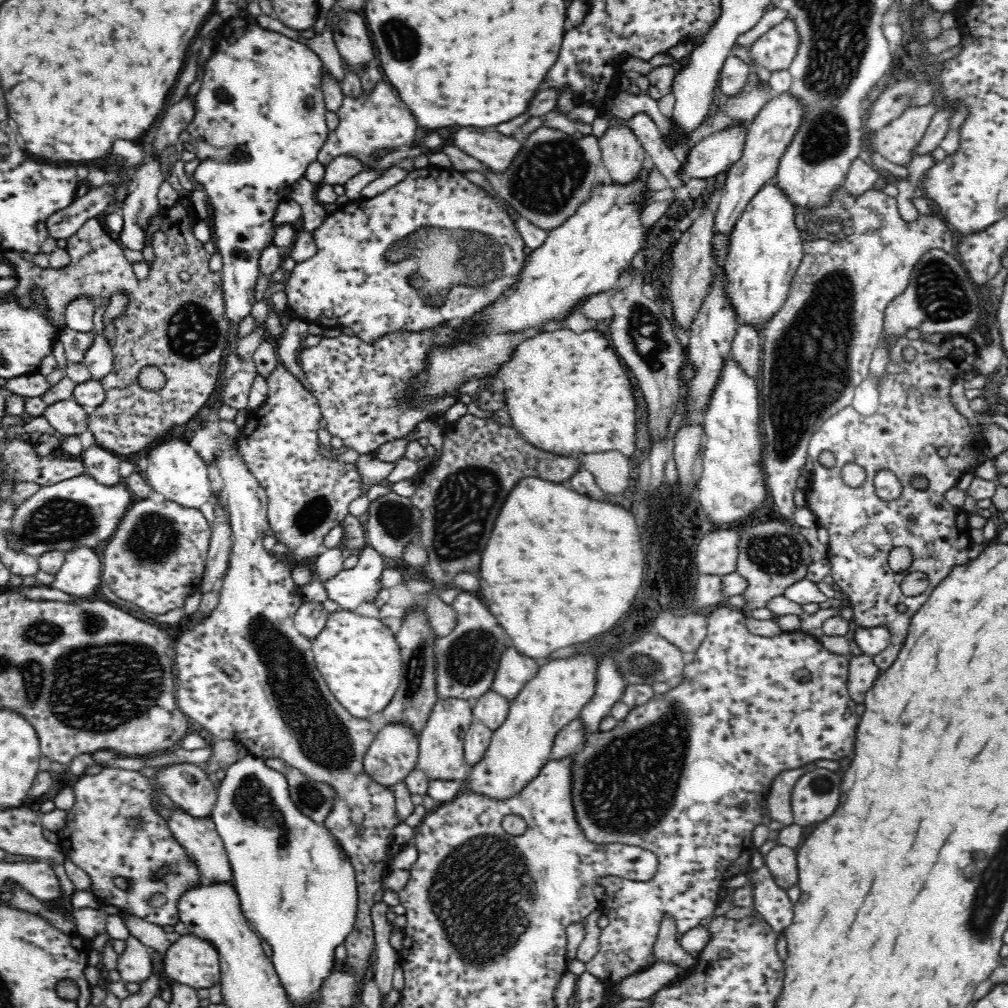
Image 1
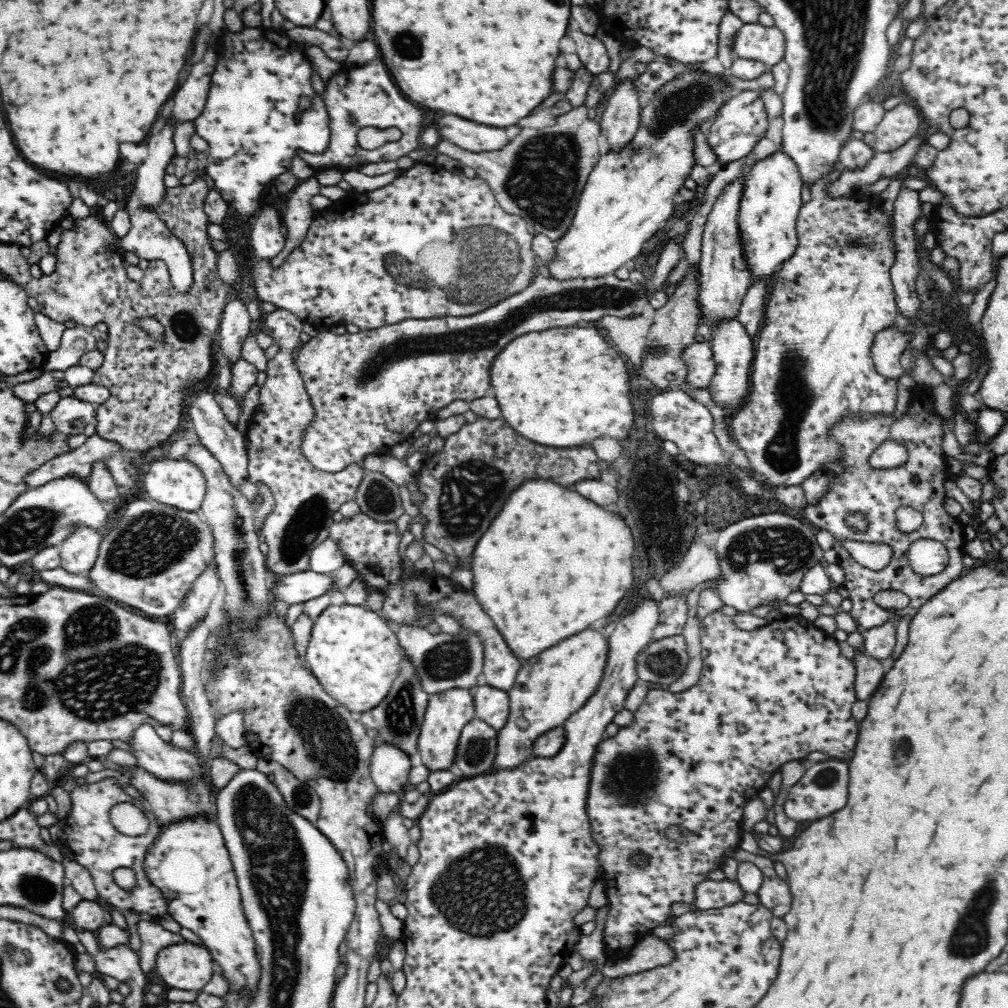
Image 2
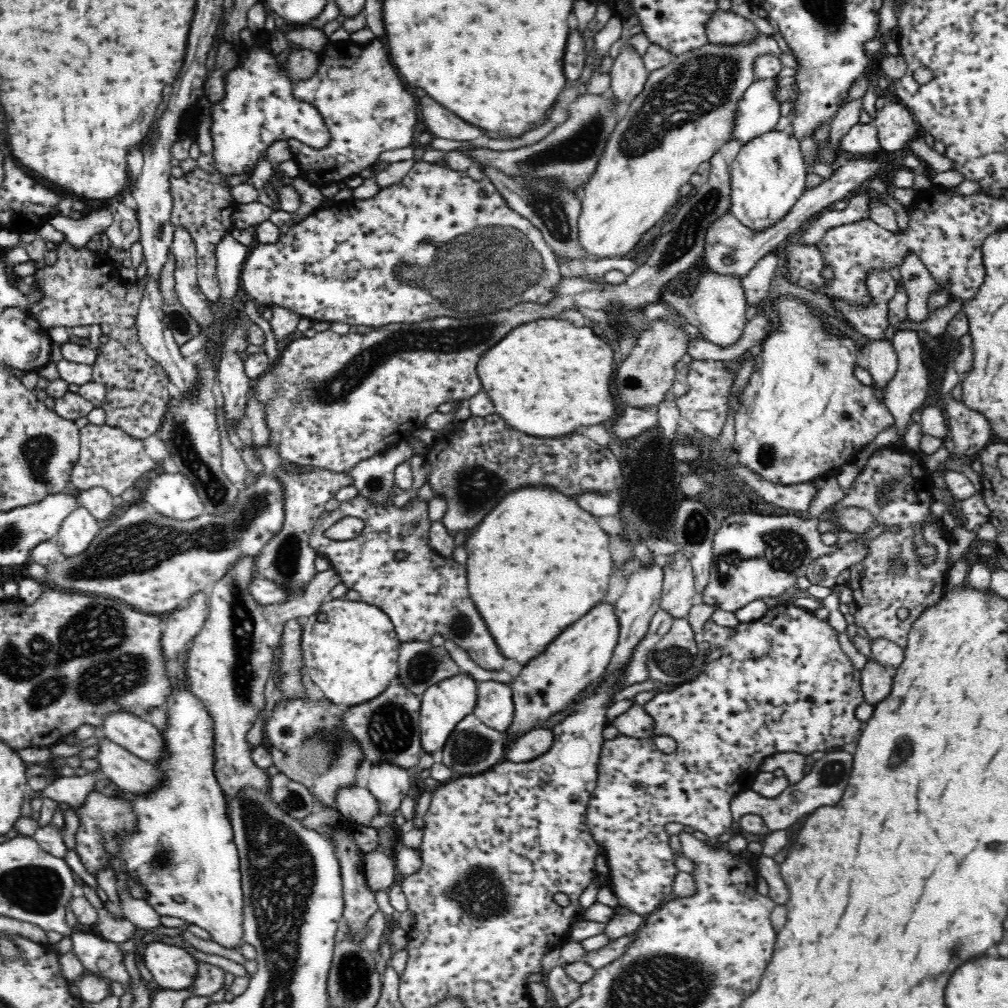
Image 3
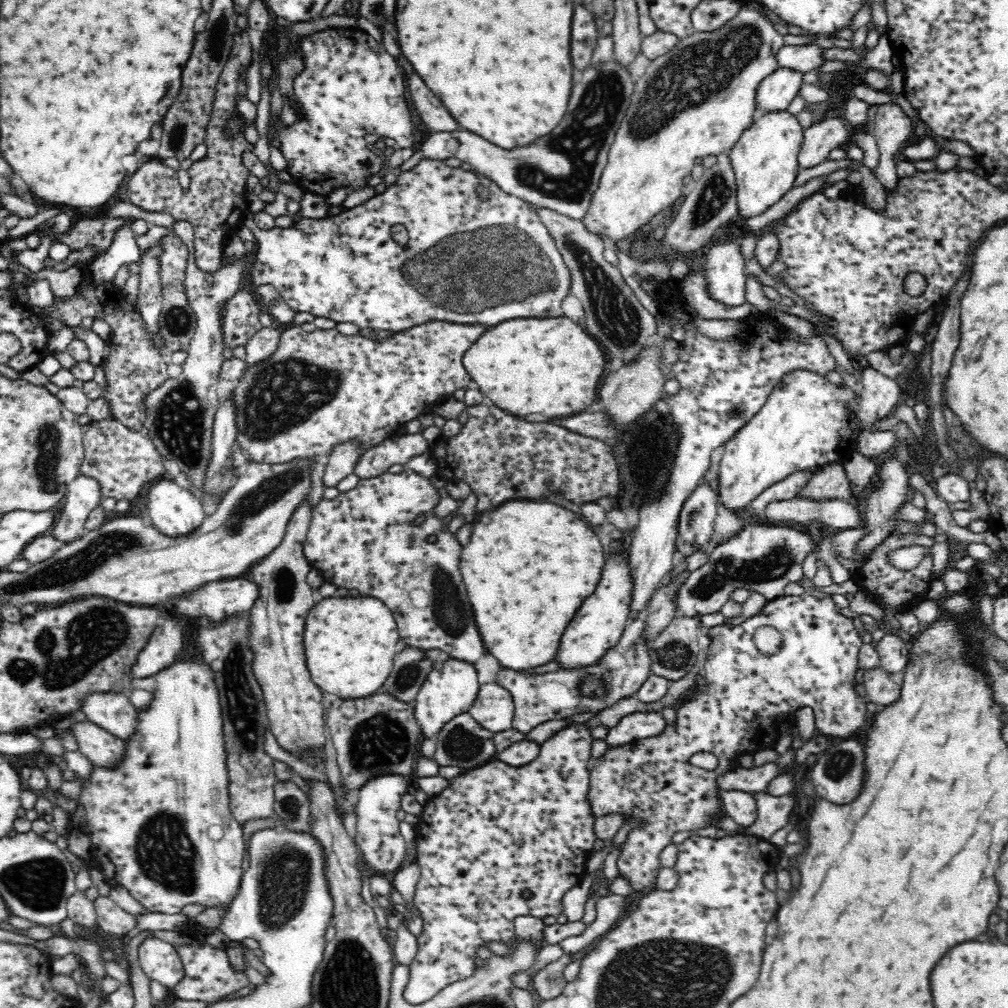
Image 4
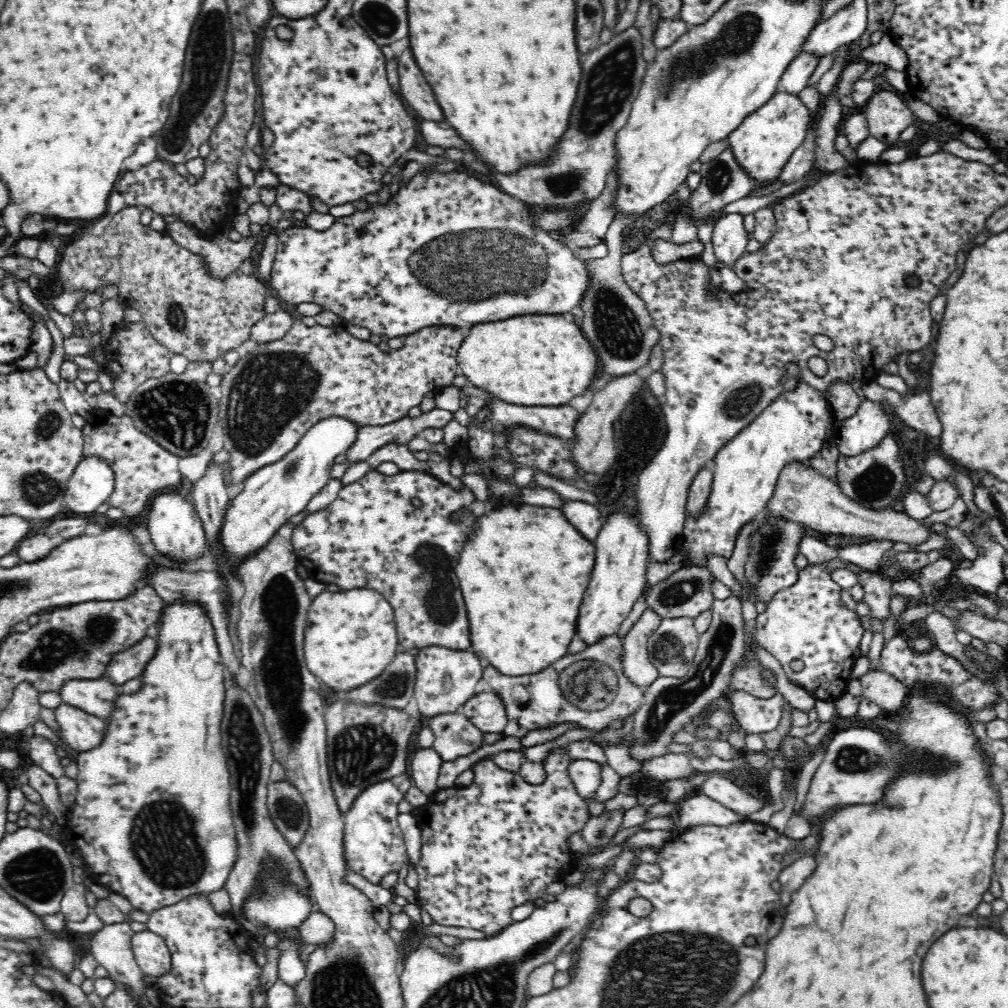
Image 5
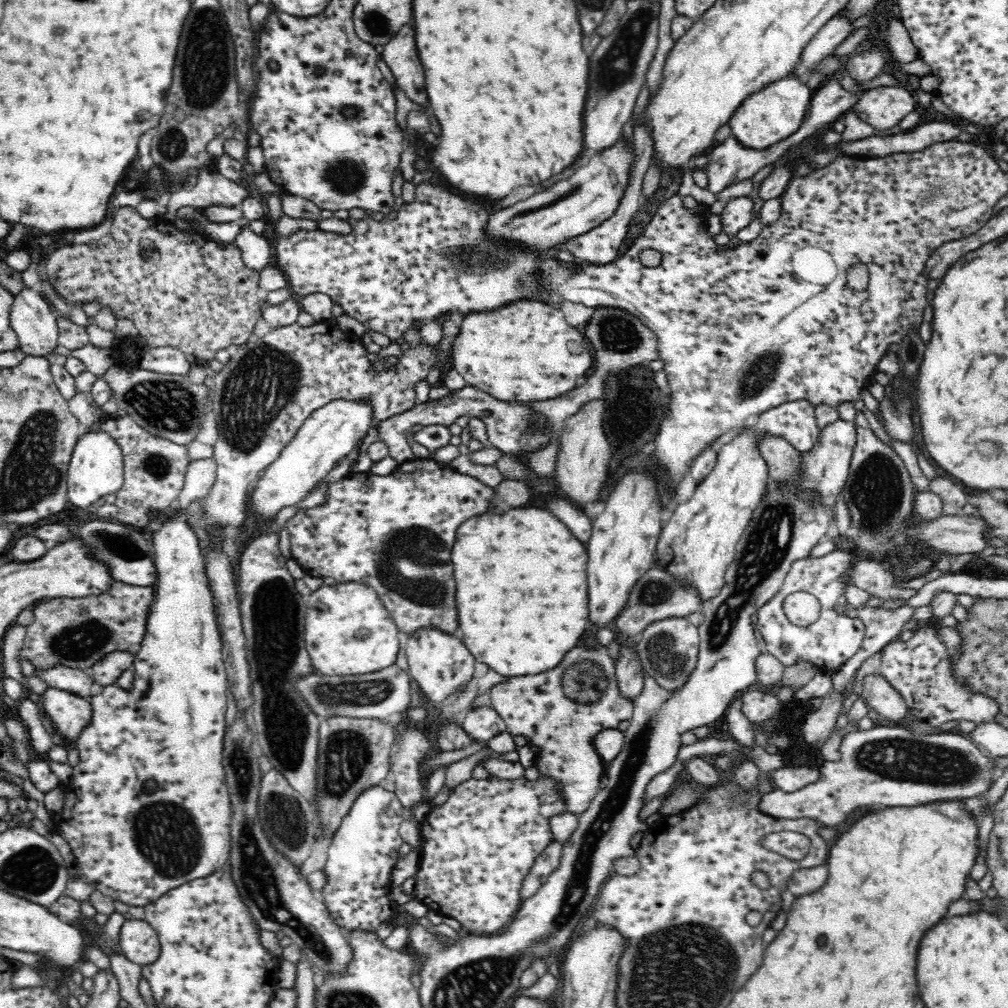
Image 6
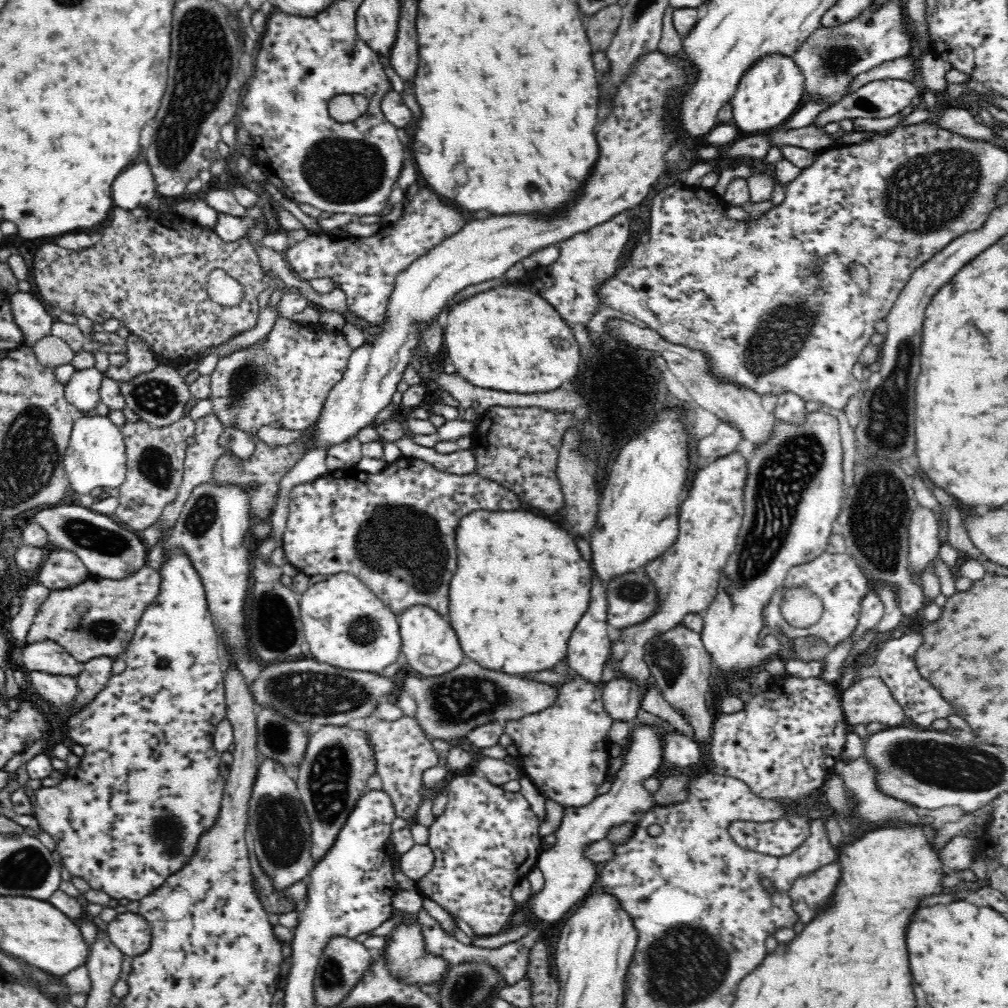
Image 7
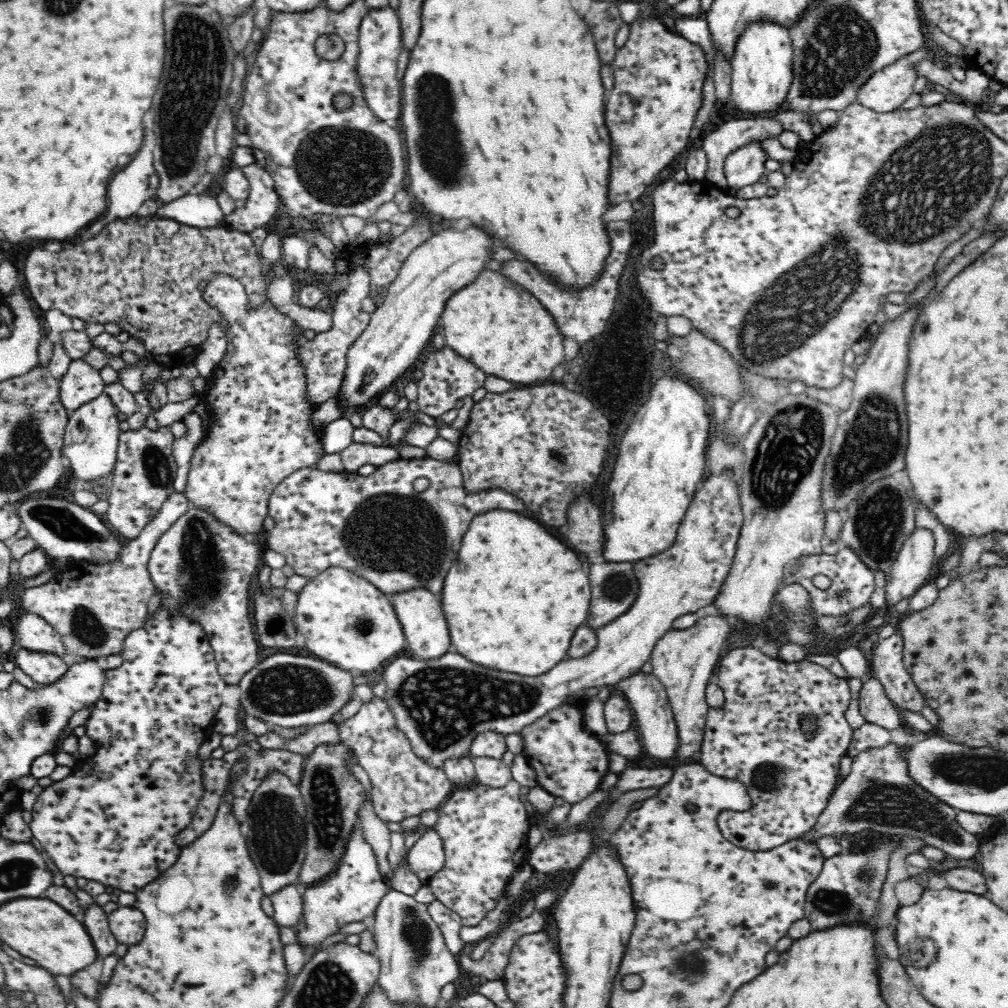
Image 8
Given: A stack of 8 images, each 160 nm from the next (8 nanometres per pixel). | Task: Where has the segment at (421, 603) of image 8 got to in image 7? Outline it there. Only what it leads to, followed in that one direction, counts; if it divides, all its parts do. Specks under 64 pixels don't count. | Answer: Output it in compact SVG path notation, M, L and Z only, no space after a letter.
M425 606L410 607L398 615L399 633L402 641L402 654L408 666L423 677L439 677L457 669L464 662L464 652L458 644L452 625L436 611Z

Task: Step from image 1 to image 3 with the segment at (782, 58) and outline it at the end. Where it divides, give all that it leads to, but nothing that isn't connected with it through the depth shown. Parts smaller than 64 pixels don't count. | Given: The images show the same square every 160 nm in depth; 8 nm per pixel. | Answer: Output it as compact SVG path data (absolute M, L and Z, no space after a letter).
M720 9L713 13L706 28L709 42L724 46L753 43L762 33L752 21Z

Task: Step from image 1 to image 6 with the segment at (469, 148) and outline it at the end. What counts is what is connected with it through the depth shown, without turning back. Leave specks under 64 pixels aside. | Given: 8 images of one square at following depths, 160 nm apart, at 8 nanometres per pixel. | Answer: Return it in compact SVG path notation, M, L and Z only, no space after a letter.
M412 26L402 28L402 32L398 31L397 35L384 45L380 56L390 67L396 86L400 87L418 108L424 110L428 106L428 96Z

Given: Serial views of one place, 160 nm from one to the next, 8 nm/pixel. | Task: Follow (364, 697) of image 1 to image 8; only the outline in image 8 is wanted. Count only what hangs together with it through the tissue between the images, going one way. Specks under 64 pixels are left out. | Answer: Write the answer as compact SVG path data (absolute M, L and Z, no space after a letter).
M330 567L316 578L309 579L302 590L297 593L297 605L294 623L297 632L306 639L306 648L318 659L332 663L336 667L355 673L370 673L384 666L386 660L399 656L407 647L403 626L398 620L393 604L380 589L374 588L366 579L342 567Z

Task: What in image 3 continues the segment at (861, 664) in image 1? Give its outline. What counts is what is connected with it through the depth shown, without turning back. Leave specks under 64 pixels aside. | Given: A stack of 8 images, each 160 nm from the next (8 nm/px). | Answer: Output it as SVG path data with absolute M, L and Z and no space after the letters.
M868 660L860 670L860 684L864 700L874 705L888 696L891 688L891 677L886 667L878 661Z

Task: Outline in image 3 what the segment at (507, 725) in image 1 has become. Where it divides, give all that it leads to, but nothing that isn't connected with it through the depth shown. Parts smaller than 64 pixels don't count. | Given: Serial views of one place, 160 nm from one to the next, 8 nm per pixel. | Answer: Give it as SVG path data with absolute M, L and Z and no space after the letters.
M598 604L582 620L566 628L546 650L524 664L519 674L508 682L514 701L514 718L504 732L505 746L510 748L521 736L561 713L574 699L598 683L612 659L618 640L618 619L614 606Z

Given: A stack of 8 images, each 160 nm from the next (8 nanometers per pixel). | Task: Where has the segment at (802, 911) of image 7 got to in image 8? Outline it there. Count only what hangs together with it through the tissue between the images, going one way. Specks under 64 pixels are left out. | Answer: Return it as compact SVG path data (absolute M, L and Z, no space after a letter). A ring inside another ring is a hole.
M884 846L867 853L854 855L854 853L843 852L825 859L820 874L806 890L805 918L813 930L826 930L834 924L846 924L846 922L870 922L879 911L879 898L882 884L886 880L888 862L888 851ZM862 868L871 870L869 883L860 881L858 877L858 872Z

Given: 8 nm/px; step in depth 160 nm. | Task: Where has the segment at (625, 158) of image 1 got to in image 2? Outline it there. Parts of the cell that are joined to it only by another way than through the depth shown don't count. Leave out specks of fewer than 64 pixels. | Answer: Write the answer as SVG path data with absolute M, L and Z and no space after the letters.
M624 80L620 82L616 91L608 100L606 110L599 119L599 127L601 134L606 137L608 152L619 153L627 147L627 144L636 136L641 123L640 102L638 101L638 93L636 86L632 86L630 82Z

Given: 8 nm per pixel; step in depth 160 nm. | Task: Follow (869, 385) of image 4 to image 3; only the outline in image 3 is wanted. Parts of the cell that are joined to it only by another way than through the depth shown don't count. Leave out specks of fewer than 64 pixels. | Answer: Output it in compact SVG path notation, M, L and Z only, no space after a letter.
M876 340L870 346L862 350L864 368L872 375L873 388L877 396L882 397L882 390L897 371L897 355L892 342L888 340Z

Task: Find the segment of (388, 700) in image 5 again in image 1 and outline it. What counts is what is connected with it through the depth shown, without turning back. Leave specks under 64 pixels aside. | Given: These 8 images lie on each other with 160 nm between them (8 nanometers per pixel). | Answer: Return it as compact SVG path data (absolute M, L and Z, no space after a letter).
M463 592L454 599L451 604L458 612L457 626L448 636L435 640L436 684L440 697L470 700L478 700L492 688L500 657L506 647L513 646L511 639L504 634L498 620L492 616L492 612L478 600L479 595L472 592Z

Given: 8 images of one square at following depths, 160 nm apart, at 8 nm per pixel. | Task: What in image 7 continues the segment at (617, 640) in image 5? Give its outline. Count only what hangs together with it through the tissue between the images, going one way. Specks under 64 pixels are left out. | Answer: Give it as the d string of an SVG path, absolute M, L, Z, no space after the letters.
M566 661L556 664L552 669L558 674L566 676L561 684L548 684L556 689L556 700L540 712L520 716L516 720L504 720L502 726L504 732L511 736L517 746L521 764L532 783L546 798L562 805L564 808L578 808L588 806L594 801L604 788L609 784L610 755L608 755L608 732L615 721L607 713L603 703L603 688L586 680L578 674Z

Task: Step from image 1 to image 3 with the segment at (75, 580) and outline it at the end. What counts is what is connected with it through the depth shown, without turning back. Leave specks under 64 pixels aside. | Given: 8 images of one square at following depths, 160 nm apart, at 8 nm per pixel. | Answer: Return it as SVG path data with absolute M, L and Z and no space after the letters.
M78 507L64 519L54 540L65 558L78 556L90 546L101 527L102 523L96 517L92 516L84 507Z

